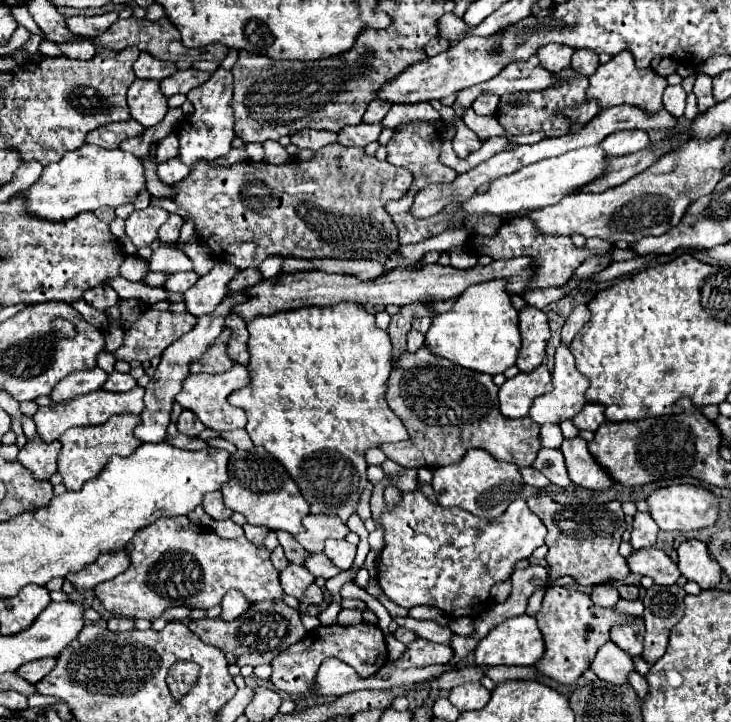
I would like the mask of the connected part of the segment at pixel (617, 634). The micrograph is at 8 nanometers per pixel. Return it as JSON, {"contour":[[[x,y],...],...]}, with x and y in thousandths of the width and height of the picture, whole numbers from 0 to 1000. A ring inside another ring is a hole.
{"contour":[[[881,857],[859,860],[859,866],[840,866],[834,877],[834,885],[862,910],[878,904],[878,882],[881,882]]]}

